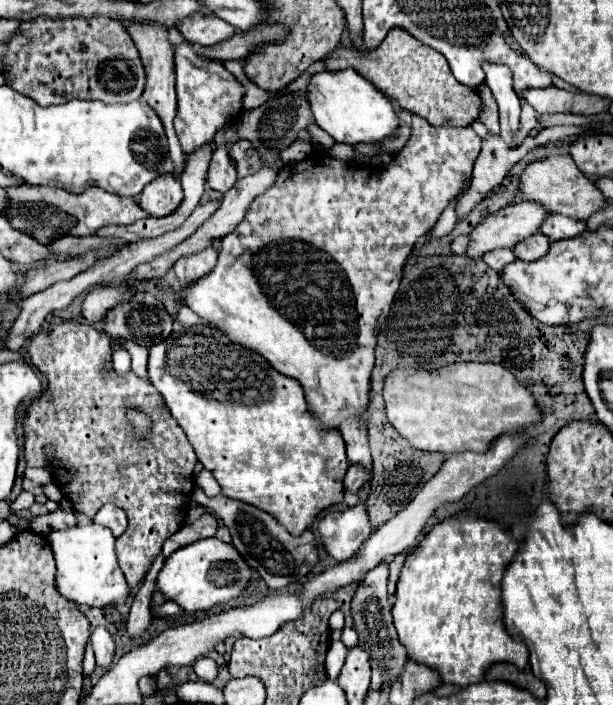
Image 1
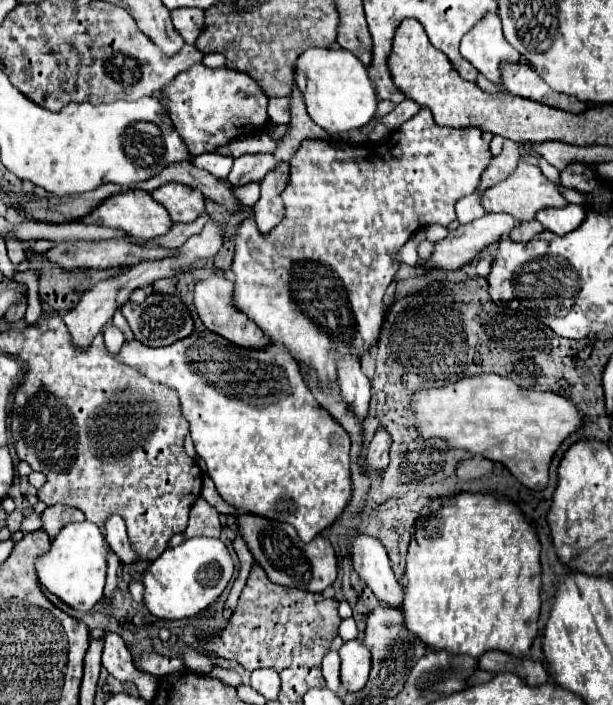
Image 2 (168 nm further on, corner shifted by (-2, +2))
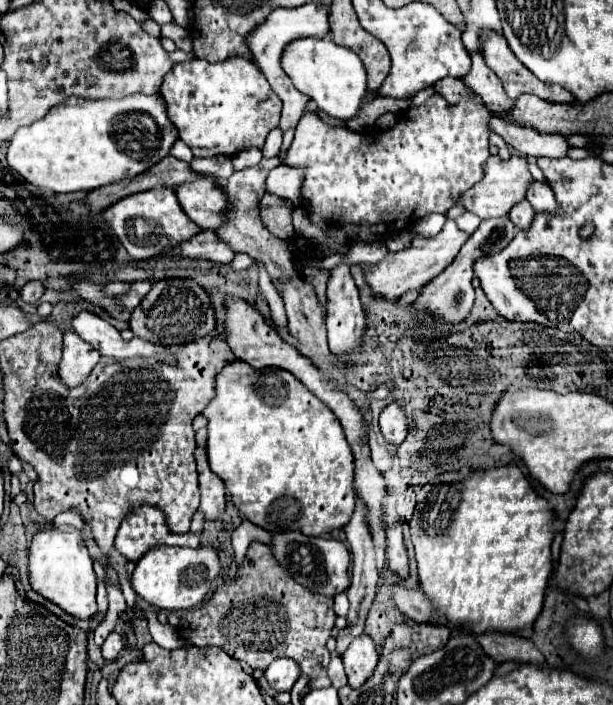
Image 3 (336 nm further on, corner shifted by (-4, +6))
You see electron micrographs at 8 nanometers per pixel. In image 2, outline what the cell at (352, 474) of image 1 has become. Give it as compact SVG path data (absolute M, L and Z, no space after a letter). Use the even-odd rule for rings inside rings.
M378 428L372 442L366 448L364 456L364 466L366 470L378 470L382 472L388 466L388 450L390 450L390 438L384 428Z

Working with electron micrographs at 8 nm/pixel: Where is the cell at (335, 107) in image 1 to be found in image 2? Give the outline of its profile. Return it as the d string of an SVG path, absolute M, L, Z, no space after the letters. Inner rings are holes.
M310 48L298 60L296 86L304 94L310 118L328 134L340 134L366 126L376 116L378 96L364 64L346 50Z

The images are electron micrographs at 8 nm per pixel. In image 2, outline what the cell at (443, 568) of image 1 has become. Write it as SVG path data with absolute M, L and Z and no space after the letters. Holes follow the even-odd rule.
M456 494L432 500L414 526L404 572L404 626L428 648L480 658L490 650L526 656L538 634L540 614L540 542L522 512L504 498Z

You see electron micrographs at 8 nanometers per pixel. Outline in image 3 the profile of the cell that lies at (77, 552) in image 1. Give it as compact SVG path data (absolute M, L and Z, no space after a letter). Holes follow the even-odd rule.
M50 526L34 534L28 550L28 580L34 592L42 594L52 604L60 606L66 614L90 620L98 614L96 606L96 574L92 568L92 558L84 546L80 532L74 526Z

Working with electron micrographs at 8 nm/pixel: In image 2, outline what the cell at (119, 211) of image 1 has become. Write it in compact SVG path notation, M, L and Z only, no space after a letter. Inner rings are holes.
M128 190L128 192L108 196L90 214L80 218L80 222L122 228L122 230L126 230L126 234L138 236L138 238L156 238L156 236L164 234L164 230L168 230L168 226L172 226L172 220L168 216L166 208L162 204L154 202L150 193L144 192L144 190Z

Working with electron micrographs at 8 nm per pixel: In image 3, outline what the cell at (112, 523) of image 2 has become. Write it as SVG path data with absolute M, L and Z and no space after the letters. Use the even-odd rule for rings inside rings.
M142 504L134 508L120 524L116 532L116 550L122 552L128 560L138 560L144 552L158 546L188 546L198 548L200 536L194 536L192 532L186 534L174 534L166 526L166 516L156 506Z

